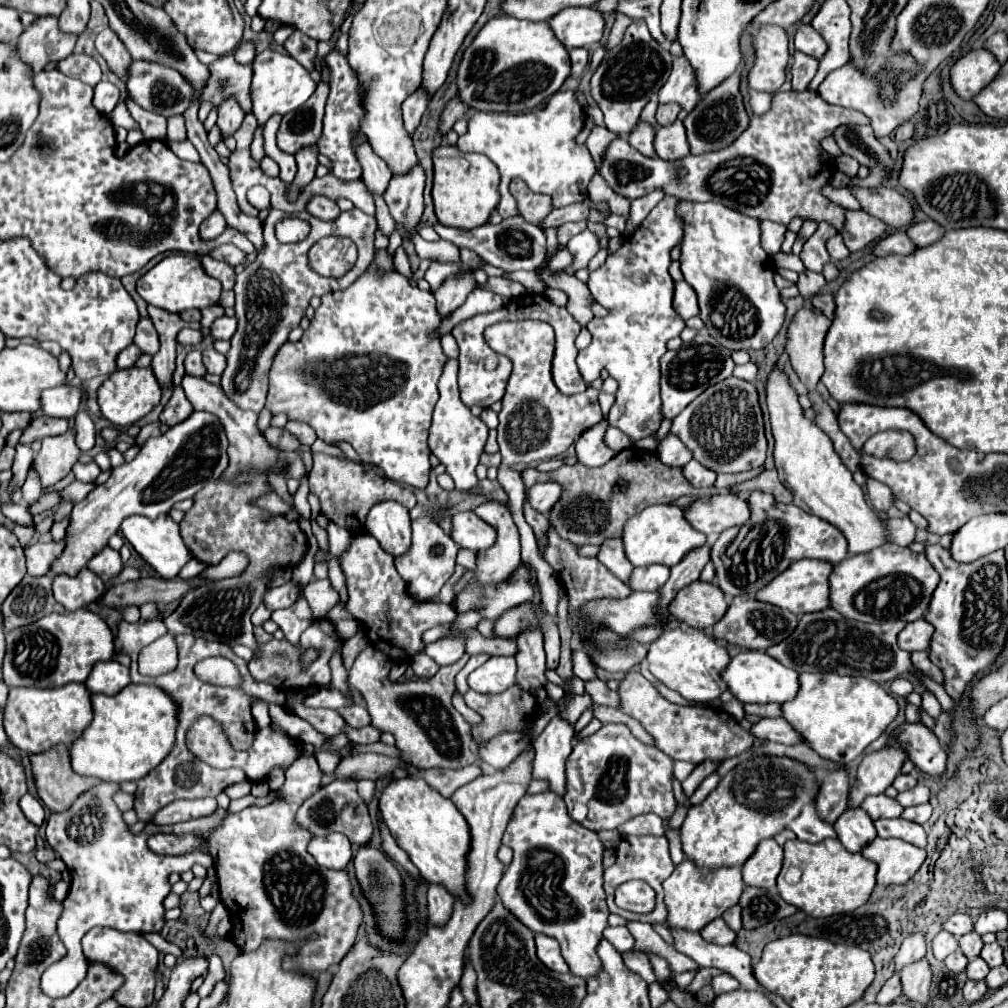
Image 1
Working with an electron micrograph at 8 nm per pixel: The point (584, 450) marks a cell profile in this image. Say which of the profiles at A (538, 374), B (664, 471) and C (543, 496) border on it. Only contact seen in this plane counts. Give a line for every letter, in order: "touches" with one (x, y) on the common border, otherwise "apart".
A: touches (585, 430)
B: touches (596, 466)
C: apart

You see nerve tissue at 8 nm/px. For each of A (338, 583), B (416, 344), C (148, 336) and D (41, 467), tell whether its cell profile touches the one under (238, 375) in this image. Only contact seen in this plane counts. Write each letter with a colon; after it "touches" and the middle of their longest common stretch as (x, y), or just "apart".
A: apart
B: touches (269, 371)
C: apart
D: apart

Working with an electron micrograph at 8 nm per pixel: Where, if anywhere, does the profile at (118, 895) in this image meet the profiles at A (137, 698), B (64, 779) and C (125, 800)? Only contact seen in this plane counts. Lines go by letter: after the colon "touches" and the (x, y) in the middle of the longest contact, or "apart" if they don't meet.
A: touches (118, 783)
B: touches (76, 799)
C: touches (114, 800)

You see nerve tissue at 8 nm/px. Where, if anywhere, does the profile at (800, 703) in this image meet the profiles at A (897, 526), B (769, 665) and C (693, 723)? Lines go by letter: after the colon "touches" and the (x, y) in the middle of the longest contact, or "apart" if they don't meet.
A: apart
B: touches (797, 691)
C: apart

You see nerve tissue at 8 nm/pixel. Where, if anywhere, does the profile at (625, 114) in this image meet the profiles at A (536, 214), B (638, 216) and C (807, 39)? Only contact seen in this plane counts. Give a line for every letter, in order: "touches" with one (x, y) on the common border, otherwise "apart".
A: apart
B: apart
C: apart

